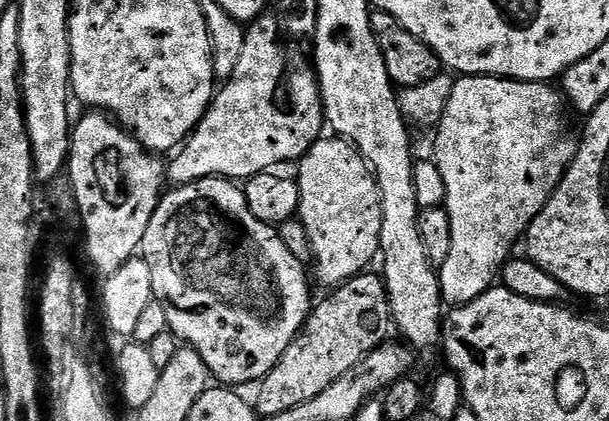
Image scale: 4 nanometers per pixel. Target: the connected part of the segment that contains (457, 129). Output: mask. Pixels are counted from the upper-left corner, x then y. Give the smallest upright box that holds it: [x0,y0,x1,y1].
[433,76,579,307]

